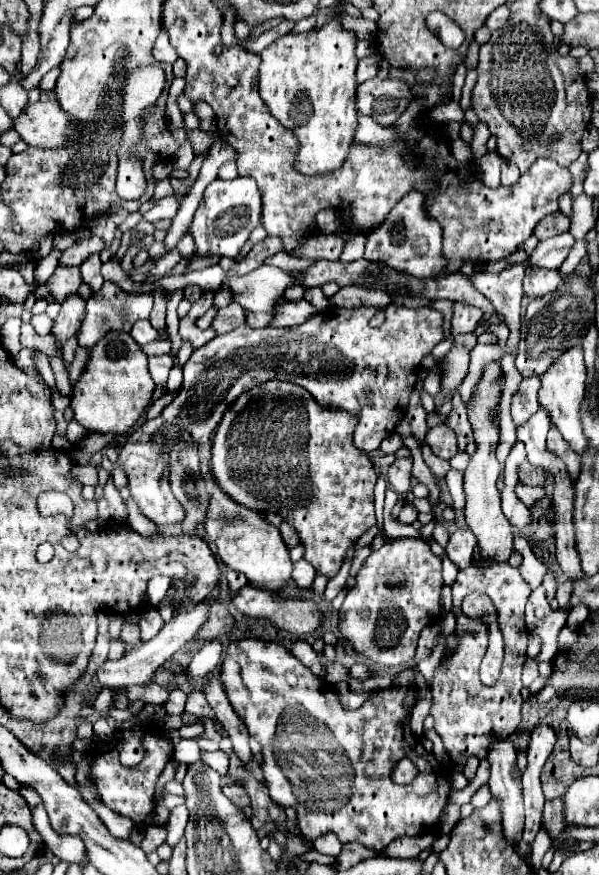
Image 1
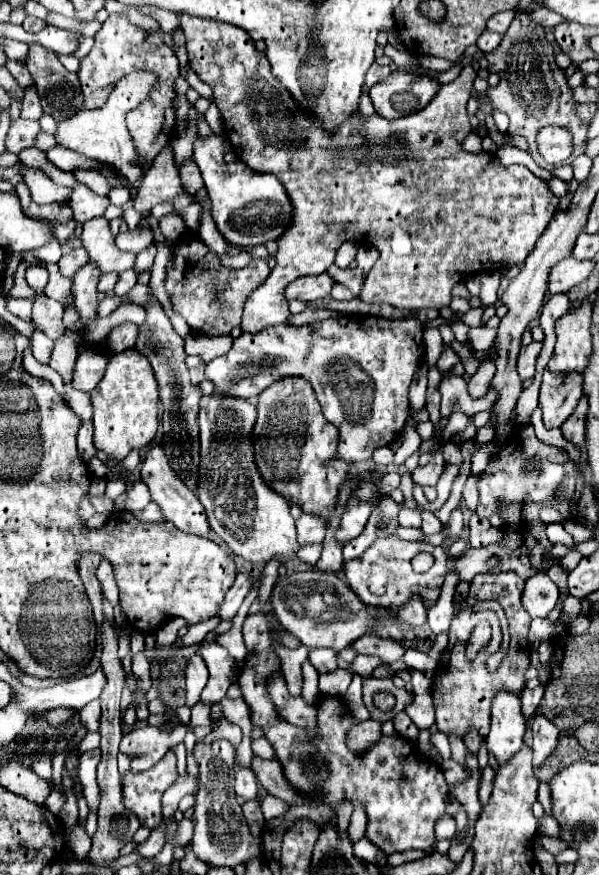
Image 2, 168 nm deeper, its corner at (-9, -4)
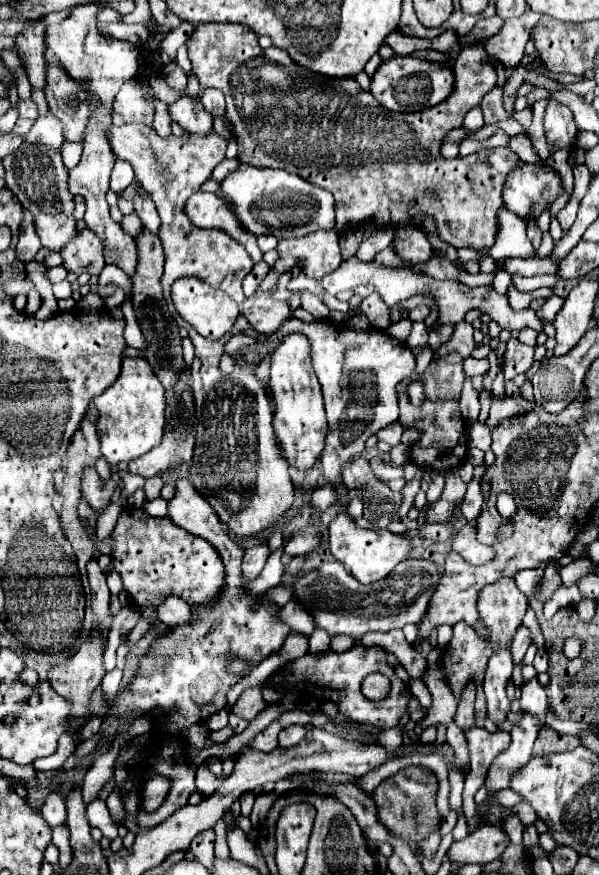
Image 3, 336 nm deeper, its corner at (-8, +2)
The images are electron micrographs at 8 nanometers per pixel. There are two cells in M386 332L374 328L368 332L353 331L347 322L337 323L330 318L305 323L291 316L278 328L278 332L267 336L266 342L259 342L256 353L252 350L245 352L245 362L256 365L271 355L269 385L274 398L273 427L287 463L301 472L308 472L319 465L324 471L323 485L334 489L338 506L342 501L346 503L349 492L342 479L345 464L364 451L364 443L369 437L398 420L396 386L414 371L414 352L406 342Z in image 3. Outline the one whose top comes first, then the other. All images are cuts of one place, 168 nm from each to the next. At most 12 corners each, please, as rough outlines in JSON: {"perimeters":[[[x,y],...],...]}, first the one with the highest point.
{"perimeters":[[[291,316],[245,362],[308,337],[328,434],[318,465],[346,503],[345,464],[398,420],[415,354],[386,330]],[[308,337],[271,359],[274,432],[287,463],[317,467],[328,434]]]}

